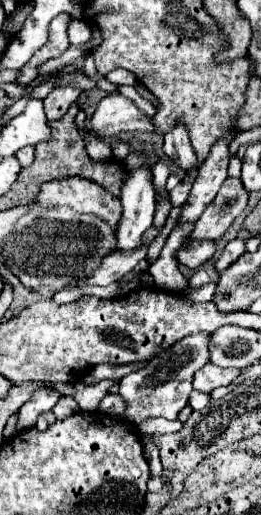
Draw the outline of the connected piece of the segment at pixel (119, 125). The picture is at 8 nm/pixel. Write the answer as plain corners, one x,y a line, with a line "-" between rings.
122,94
100,100
88,122
88,132
98,138
118,136
120,132
154,132
154,122

